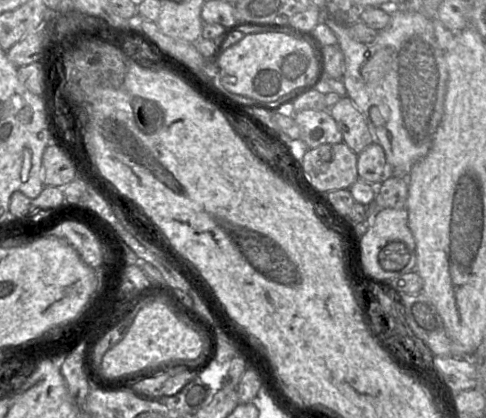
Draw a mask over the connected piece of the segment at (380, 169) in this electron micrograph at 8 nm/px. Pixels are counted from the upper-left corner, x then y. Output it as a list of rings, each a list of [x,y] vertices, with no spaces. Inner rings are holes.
[[[373,142],[358,154],[357,171],[359,178],[374,186],[387,177],[388,163],[381,145]]]

